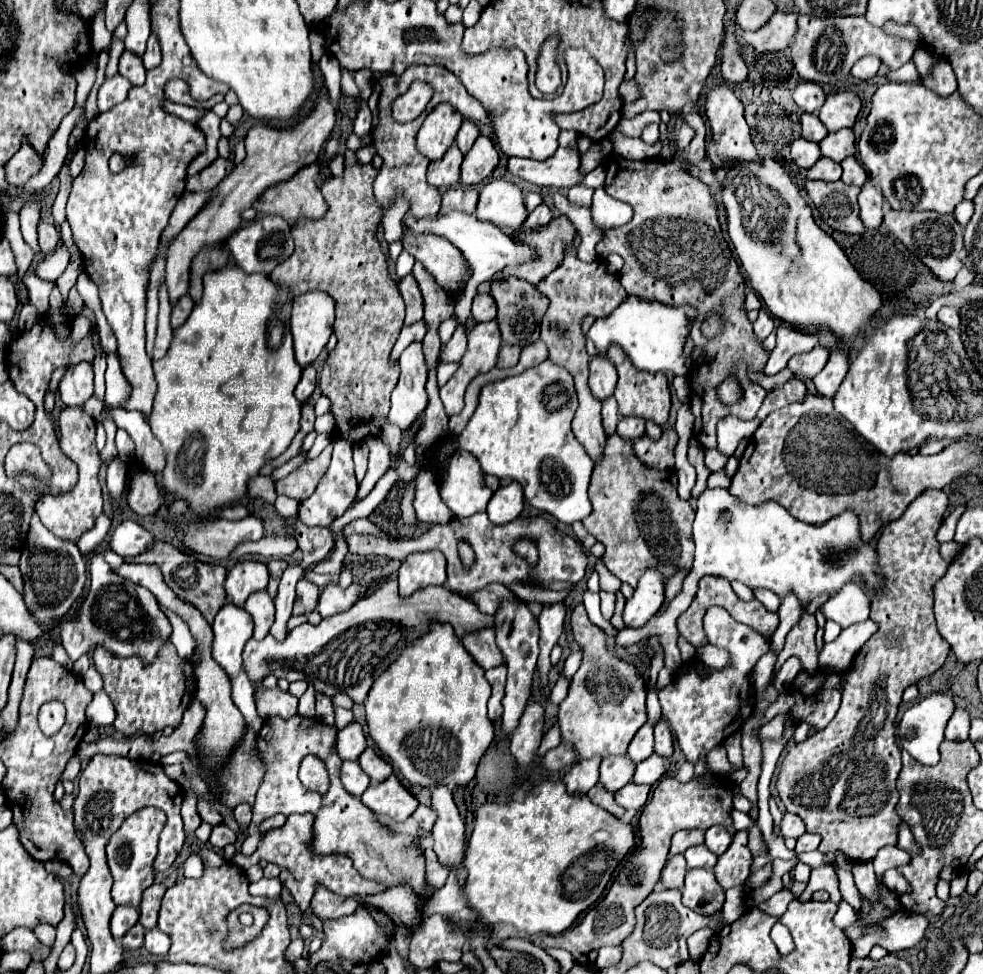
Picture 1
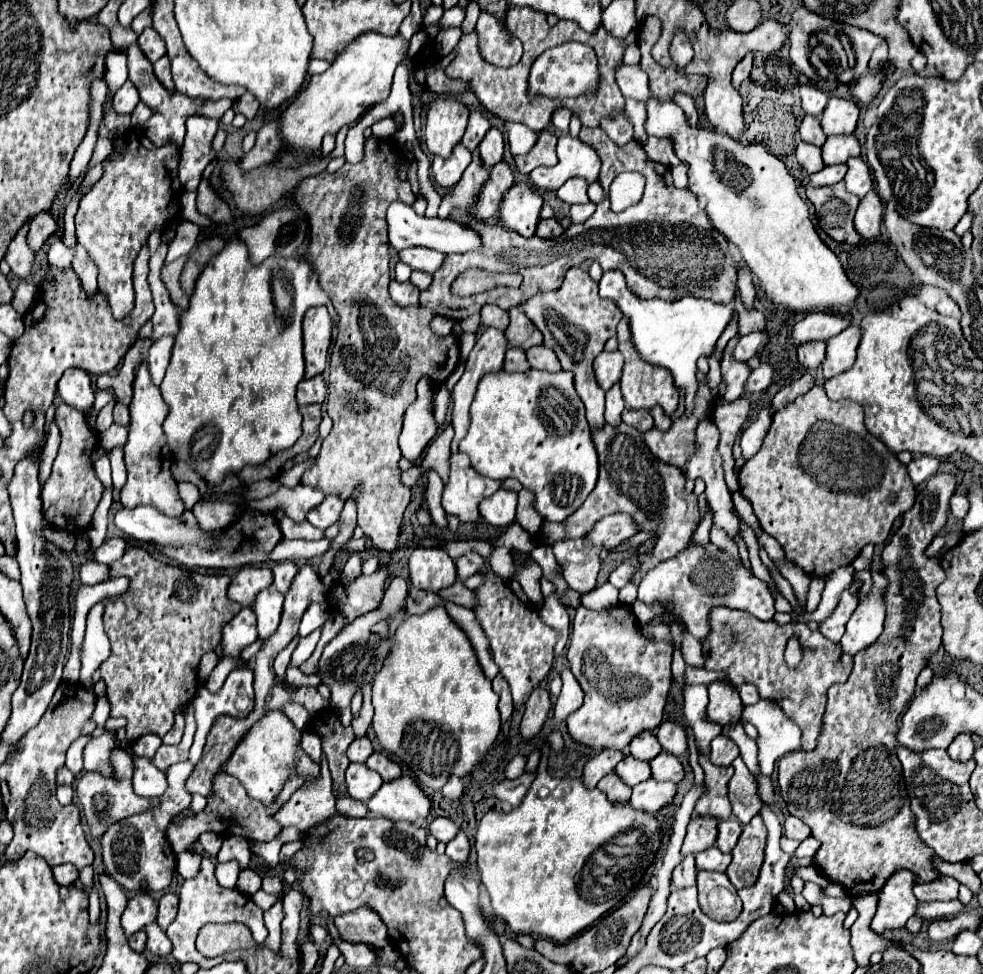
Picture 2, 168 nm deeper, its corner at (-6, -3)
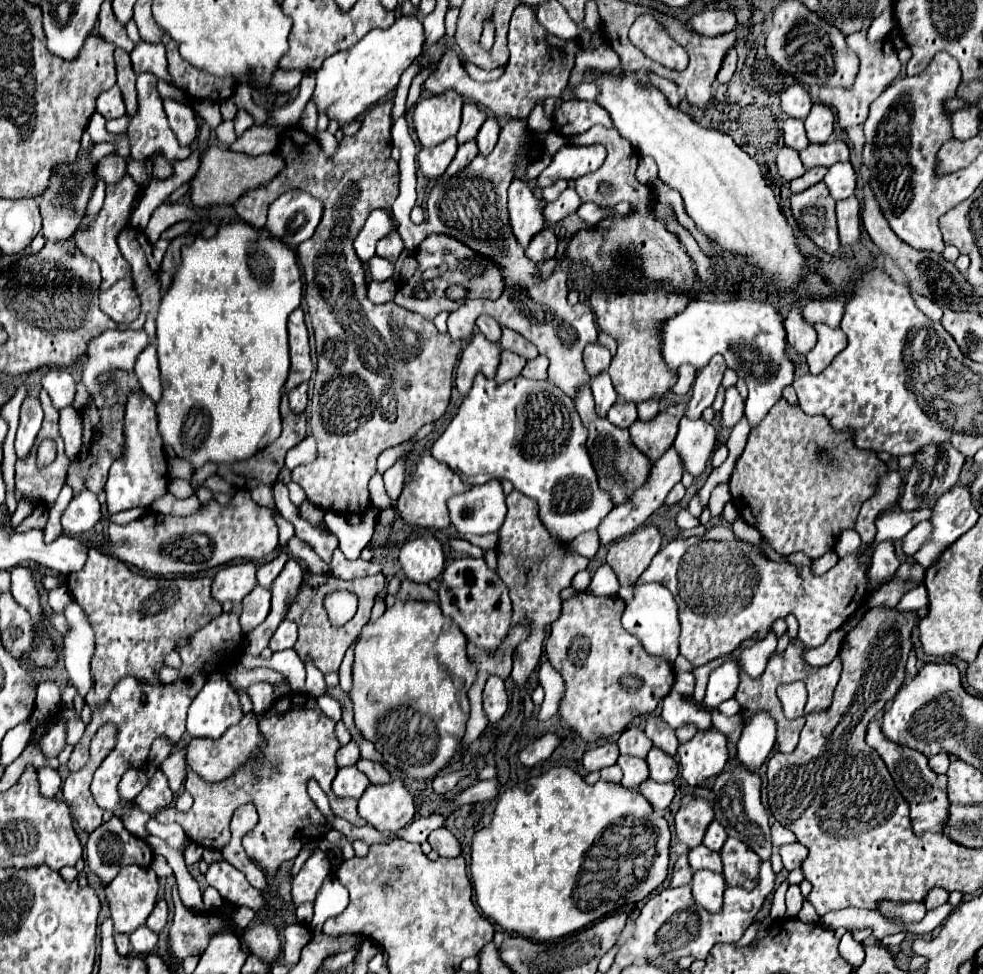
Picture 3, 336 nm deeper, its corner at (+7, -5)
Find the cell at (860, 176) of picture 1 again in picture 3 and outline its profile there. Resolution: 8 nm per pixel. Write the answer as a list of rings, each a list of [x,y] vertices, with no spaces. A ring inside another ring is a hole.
[[[835,163],[833,167],[829,167],[829,173],[825,175],[825,183],[831,191],[833,199],[847,199],[855,193],[855,171],[851,163]]]

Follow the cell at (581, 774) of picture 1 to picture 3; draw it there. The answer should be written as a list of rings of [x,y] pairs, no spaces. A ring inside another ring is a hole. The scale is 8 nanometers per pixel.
[[[605,743],[601,747],[595,747],[595,749],[589,749],[583,757],[583,767],[591,773],[591,771],[599,771],[603,767],[609,767],[609,765],[615,765],[617,763],[617,757],[619,757],[619,747],[617,743]]]

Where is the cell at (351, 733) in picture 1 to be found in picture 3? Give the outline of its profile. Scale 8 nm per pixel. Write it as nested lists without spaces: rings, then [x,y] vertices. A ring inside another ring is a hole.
[[[349,741],[345,747],[341,747],[337,751],[337,765],[339,767],[355,765],[357,761],[359,761],[359,745],[355,741]]]

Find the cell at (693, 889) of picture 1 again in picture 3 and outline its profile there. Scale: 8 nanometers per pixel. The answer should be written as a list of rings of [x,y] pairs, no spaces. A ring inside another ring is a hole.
[[[697,871],[691,885],[695,901],[703,905],[709,913],[717,913],[723,907],[723,891],[727,887],[723,875],[711,871]]]

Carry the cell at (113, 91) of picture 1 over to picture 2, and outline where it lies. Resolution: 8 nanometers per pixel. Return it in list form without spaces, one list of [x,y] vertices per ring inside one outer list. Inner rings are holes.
[[[126,81],[114,93],[114,109],[116,109],[116,113],[132,113],[132,109],[136,107],[138,101],[140,101],[140,97],[138,97],[138,91],[132,85],[132,81]]]

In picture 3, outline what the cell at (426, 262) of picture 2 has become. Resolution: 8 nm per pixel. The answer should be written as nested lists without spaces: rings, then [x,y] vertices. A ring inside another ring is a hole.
[[[397,231],[379,239],[379,243],[377,243],[377,255],[383,257],[383,259],[389,259],[393,263],[399,259],[401,251],[403,251],[403,241],[401,241]]]

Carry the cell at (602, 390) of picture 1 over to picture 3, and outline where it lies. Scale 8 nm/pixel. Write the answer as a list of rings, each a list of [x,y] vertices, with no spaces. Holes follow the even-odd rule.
[[[589,343],[587,347],[585,347],[585,351],[583,351],[583,361],[585,361],[585,369],[587,369],[587,373],[591,375],[591,377],[595,377],[595,375],[599,375],[601,371],[605,371],[607,367],[609,367],[609,363],[611,363],[611,353],[609,353],[609,349],[605,347],[605,345],[601,345],[601,343]]]

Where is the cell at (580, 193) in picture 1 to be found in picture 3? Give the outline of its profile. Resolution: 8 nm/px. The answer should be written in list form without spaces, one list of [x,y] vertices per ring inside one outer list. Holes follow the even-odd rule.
[[[559,179],[557,183],[553,183],[551,187],[545,187],[541,193],[543,193],[543,199],[547,201],[547,203],[551,203],[551,201],[555,201],[559,195],[561,195],[561,191],[567,187],[567,181],[565,179]]]

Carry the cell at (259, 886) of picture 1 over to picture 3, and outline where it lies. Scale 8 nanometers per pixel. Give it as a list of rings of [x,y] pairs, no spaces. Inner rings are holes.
[[[239,907],[239,909],[235,911],[233,919],[235,919],[235,923],[237,923],[239,927],[247,929],[247,925],[255,919],[255,911],[251,911],[251,909],[247,909],[247,907]]]

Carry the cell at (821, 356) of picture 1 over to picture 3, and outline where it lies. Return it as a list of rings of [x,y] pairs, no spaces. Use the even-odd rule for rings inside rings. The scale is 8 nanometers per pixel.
[[[791,307],[791,311],[787,313],[785,317],[785,329],[787,329],[787,339],[789,339],[789,345],[805,355],[811,345],[815,345],[815,339],[817,339],[817,333],[813,329],[813,325],[807,325],[803,315],[801,315],[801,309],[799,307]]]

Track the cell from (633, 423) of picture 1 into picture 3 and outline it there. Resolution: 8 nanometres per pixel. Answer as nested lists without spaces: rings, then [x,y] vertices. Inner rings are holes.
[[[617,401],[607,411],[607,419],[613,425],[617,425],[617,427],[627,429],[627,427],[631,427],[637,421],[637,407],[635,407],[635,403],[621,403],[621,401]]]

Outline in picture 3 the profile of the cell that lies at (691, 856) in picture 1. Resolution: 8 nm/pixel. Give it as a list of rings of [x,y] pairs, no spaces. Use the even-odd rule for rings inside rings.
[[[697,845],[695,849],[689,851],[689,863],[691,863],[693,871],[709,869],[709,871],[721,873],[721,857],[719,857],[719,853],[707,849],[705,845]]]

